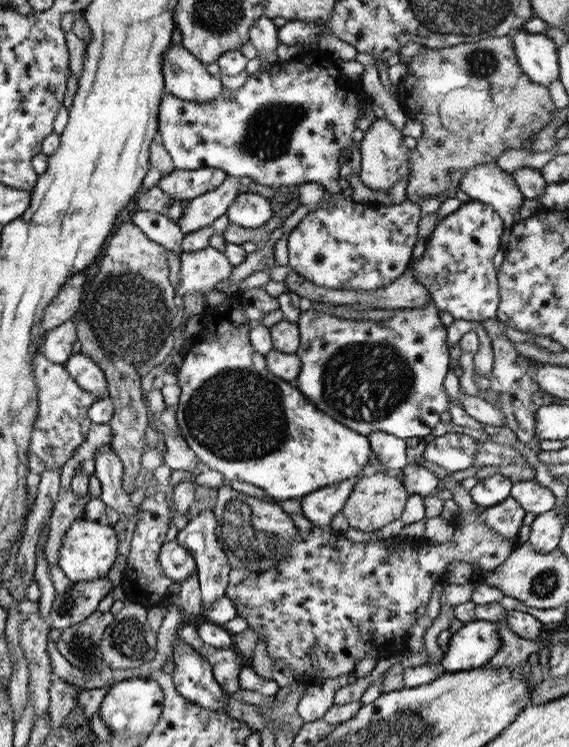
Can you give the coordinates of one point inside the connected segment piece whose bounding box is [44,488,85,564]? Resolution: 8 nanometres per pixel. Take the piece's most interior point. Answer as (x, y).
(67, 508)

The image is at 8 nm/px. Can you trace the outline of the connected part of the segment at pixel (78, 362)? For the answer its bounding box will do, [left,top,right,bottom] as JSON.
[63,352,108,399]

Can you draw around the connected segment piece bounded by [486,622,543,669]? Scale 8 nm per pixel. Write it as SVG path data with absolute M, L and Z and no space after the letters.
M496 622L496 634L501 640L501 646L497 649L495 656L486 663L487 666L495 669L509 667L513 669L517 663L525 663L530 654L538 654L543 646L532 640L516 636L507 627L506 622Z

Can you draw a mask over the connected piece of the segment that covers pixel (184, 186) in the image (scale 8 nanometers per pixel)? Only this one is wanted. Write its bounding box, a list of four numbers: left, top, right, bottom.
[156,167,225,200]

